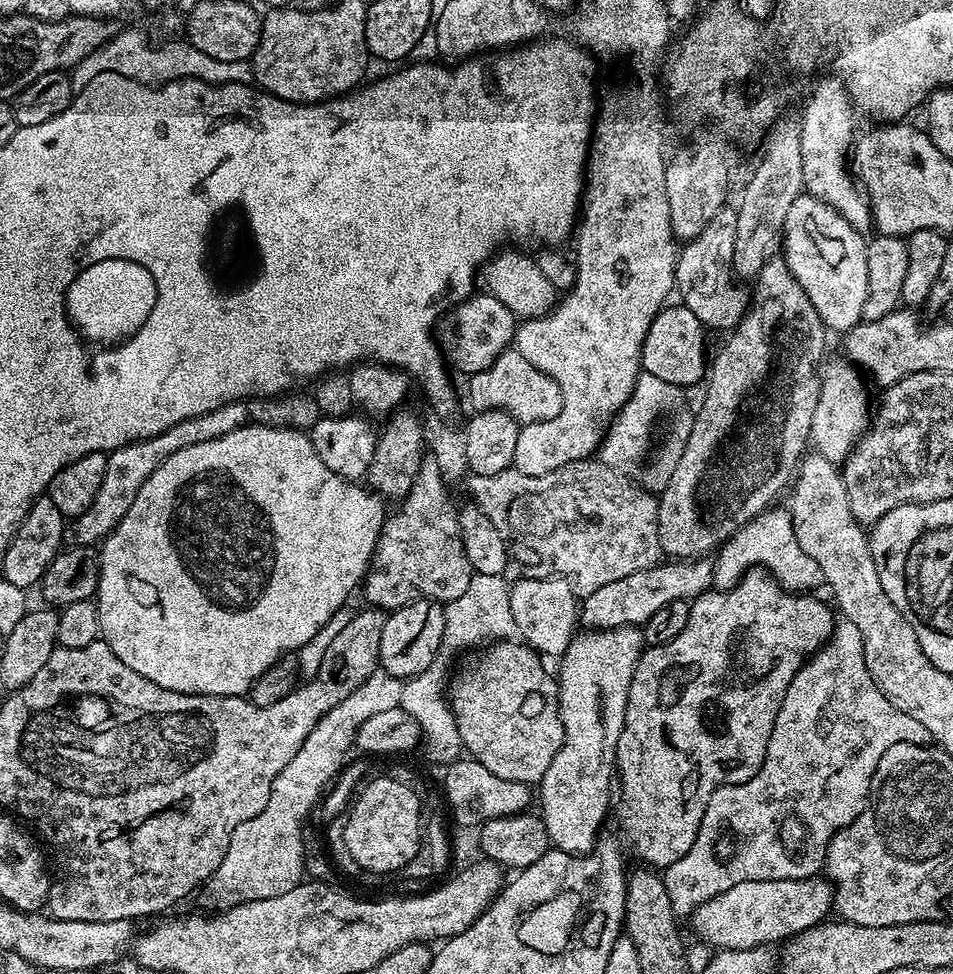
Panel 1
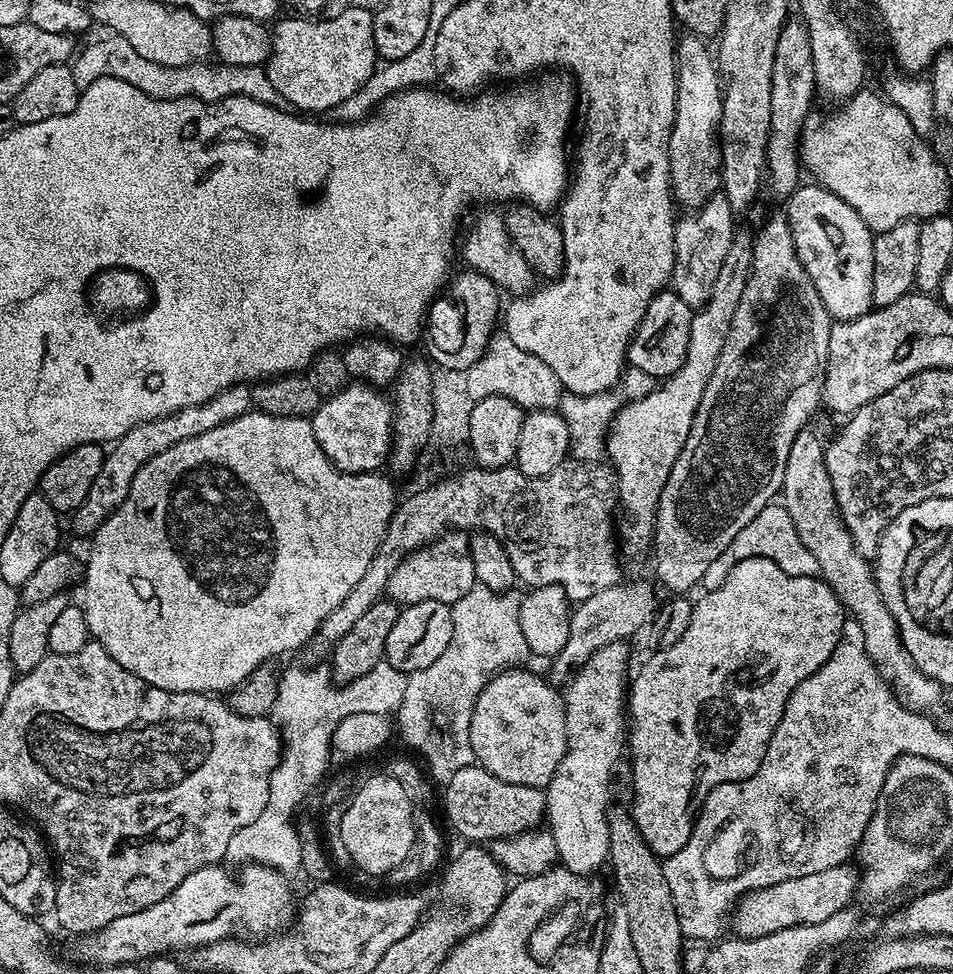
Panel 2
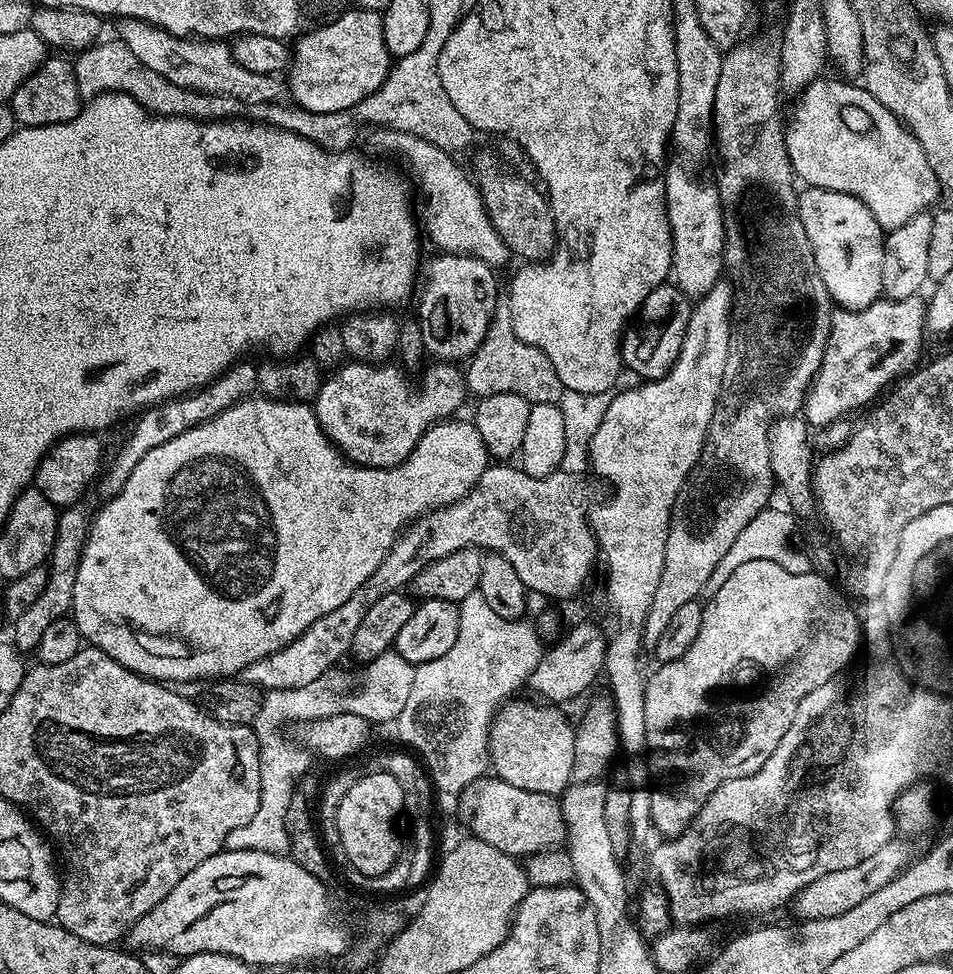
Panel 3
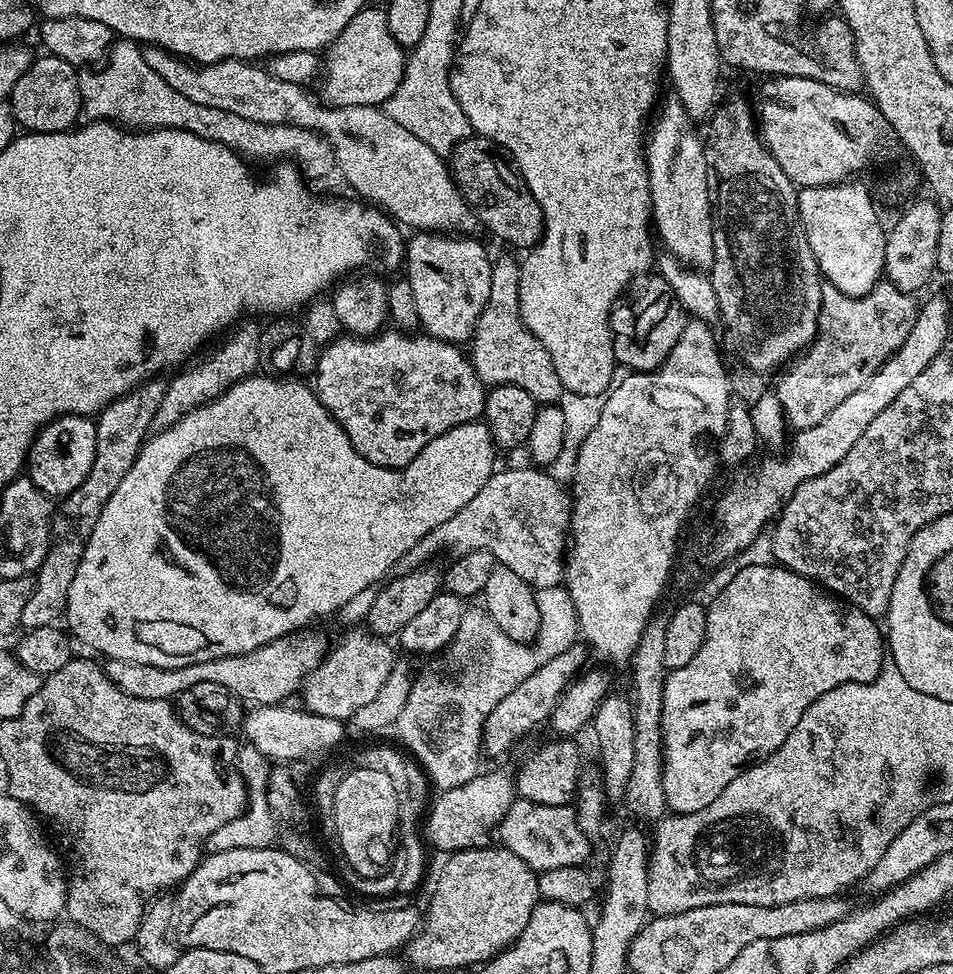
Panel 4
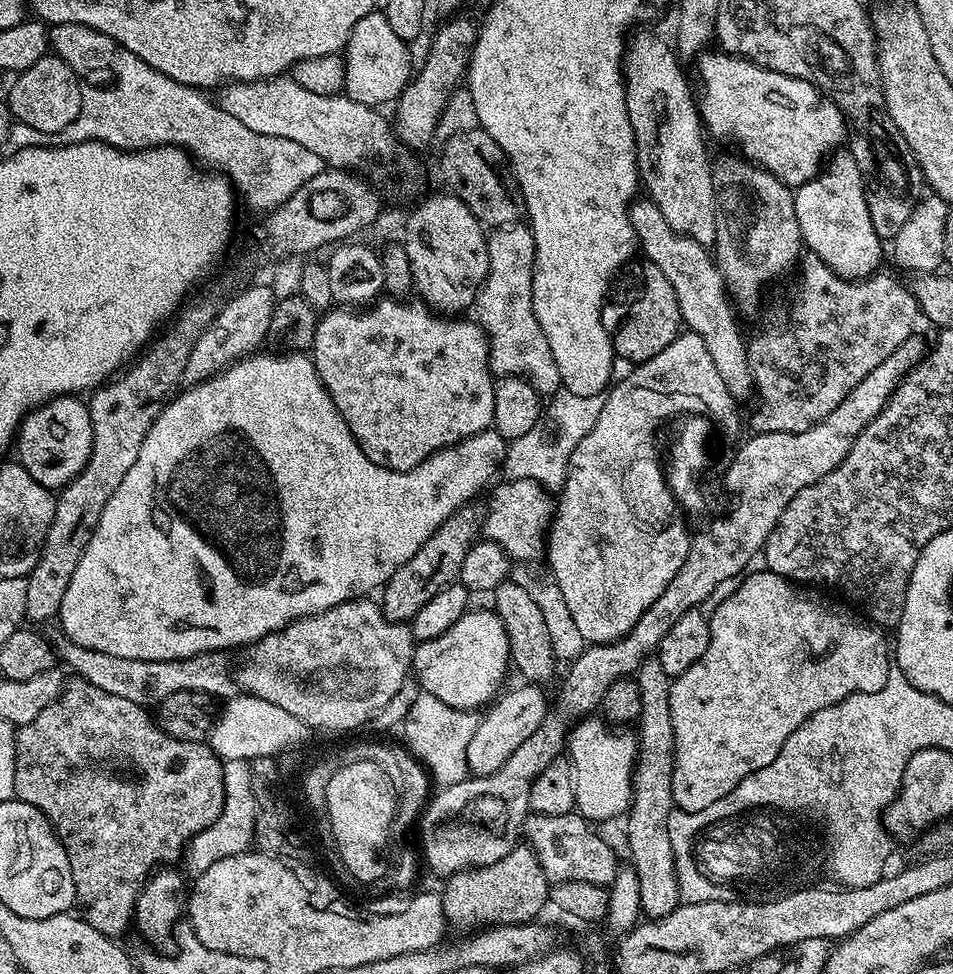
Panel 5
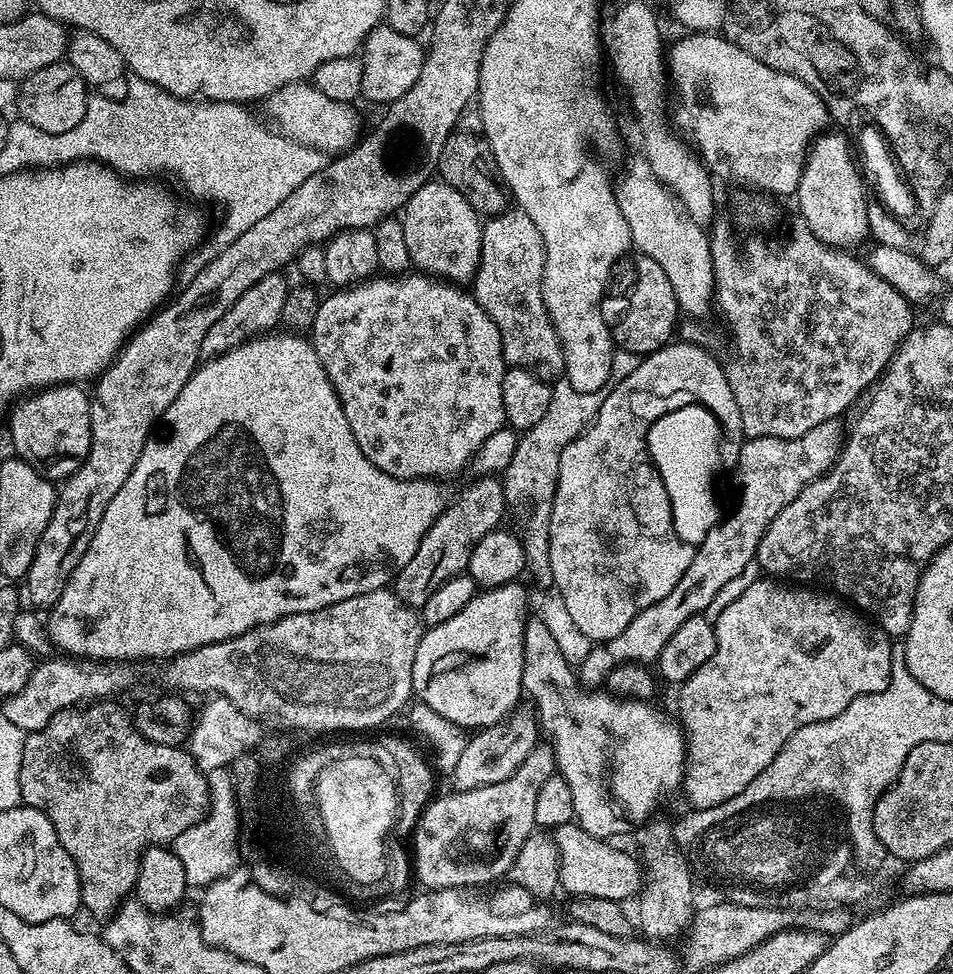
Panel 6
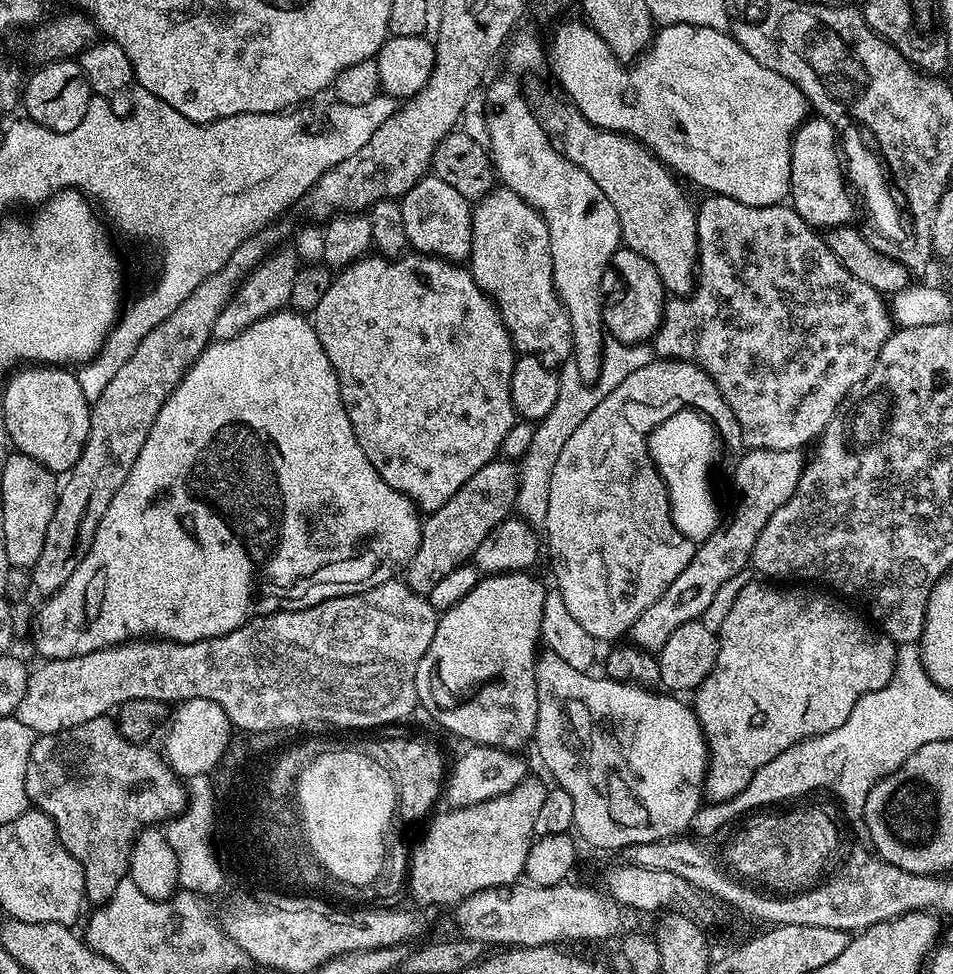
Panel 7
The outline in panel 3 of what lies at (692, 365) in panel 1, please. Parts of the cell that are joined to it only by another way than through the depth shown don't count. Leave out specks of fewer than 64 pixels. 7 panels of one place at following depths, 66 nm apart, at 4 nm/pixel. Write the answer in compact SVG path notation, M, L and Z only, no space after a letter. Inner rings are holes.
M665 282L650 290L643 308L622 337L623 367L636 371L641 381L657 380L665 376L682 350L693 307L693 301L685 296L684 291L677 288L675 283Z

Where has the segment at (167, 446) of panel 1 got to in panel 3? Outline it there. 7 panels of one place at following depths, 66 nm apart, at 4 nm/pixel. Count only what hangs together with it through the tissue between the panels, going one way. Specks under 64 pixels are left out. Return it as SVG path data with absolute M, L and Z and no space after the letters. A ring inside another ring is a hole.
M248 358L241 359L220 376L214 377L204 388L198 388L195 392L188 392L185 396L175 396L172 400L164 400L160 404L154 404L150 408L143 409L135 417L135 420L137 419L136 425L133 426L132 433L129 434L124 445L117 450L112 465L110 465L110 460L99 477L98 489L100 488L104 498L111 498L120 493L122 486L126 486L126 478L130 478L130 470L134 470L134 466L138 466L138 462L142 462L142 458L146 458L146 454L150 454L150 450L154 450L154 446L162 446L162 442L170 442L170 438L178 438L178 434L200 424L201 417L199 415L188 416L188 411L199 400L204 400L203 419L209 420L218 414L222 414L222 410L228 410L230 406L247 400L249 396L253 395L257 391L256 370L257 365L255 363L251 364Z

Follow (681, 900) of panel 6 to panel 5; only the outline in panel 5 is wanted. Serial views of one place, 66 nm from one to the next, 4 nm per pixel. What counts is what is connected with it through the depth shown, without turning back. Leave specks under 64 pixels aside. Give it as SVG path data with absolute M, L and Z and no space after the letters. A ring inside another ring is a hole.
M649 658L640 663L634 679L641 695L642 710L636 723L637 761L632 778L632 807L625 819L626 834L632 858L630 864L639 878L642 910L651 919L660 919L675 911L681 901L669 836L669 816L676 808L672 786L675 744L673 722L670 718L673 677L662 670L659 658Z

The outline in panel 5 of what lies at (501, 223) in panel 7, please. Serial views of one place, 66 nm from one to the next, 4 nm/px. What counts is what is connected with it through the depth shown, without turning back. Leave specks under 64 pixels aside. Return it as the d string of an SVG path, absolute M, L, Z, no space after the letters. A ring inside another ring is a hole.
M517 222L491 229L488 236L488 273L484 279L484 285L480 287L480 292L476 296L474 319L484 329L484 335L488 337L488 365L492 367L493 373L497 377L522 378L530 382L530 386L534 386L534 390L540 393L541 397L551 398L562 385L558 374L558 362L554 362L550 342L546 342L546 334L542 334L542 326L538 324L538 318L534 314L532 279L536 273L535 257L534 238L531 227L527 223Z

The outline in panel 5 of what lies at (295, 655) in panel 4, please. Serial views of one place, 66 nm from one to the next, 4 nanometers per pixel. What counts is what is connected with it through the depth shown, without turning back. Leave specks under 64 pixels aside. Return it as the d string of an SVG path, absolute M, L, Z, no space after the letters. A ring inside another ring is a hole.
M56 630L50 636L50 643L55 652L55 659L66 667L73 668L75 675L98 686L98 690L106 690L106 694L117 695L118 698L129 699L135 705L147 708L158 706L175 692L206 692L211 697L228 698L237 691L238 684L228 673L227 655L221 652L203 652L201 656L191 656L185 660L131 660L130 658L114 658L110 654L102 654L102 650L86 650L69 640L63 632Z

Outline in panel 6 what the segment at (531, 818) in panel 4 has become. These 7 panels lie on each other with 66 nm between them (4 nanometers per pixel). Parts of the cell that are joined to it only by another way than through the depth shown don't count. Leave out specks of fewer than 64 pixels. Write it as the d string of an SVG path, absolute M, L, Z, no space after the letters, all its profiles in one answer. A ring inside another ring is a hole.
M573 822L564 824L561 828L555 829L554 839L556 849L560 855L560 888L569 892L572 898L606 898L607 900L619 900L627 902L632 895L635 897L642 888L642 865L635 855L623 852L620 848L615 848L615 843L599 836L586 834L579 824Z

